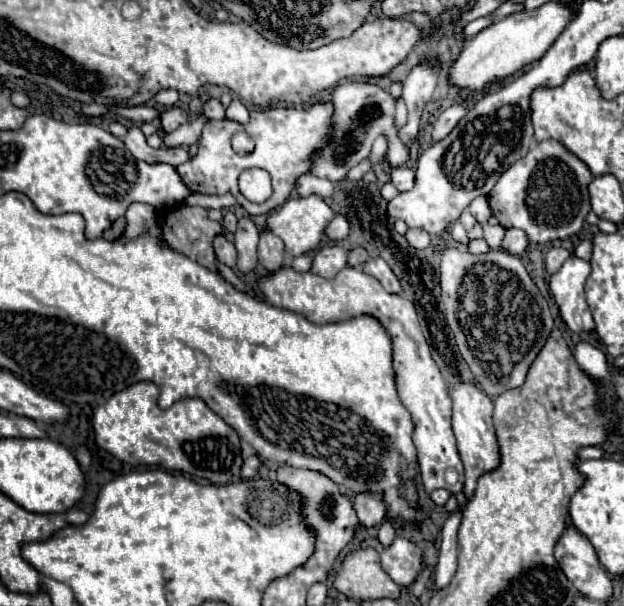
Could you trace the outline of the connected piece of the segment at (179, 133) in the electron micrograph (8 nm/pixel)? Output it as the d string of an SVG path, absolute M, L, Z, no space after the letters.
M198 115L194 121L188 121L184 123L182 127L178 127L174 133L170 133L164 141L166 147L176 147L176 145L182 145L182 143L196 143L200 139L200 133L202 133L202 127L206 125L206 117L204 115Z

